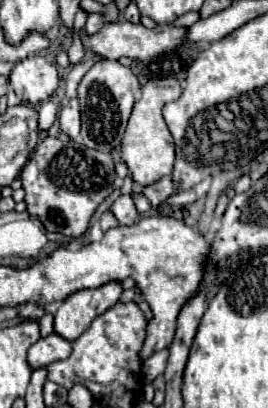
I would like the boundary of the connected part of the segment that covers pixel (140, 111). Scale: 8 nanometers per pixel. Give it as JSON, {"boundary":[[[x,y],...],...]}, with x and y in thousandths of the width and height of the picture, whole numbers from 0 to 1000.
{"boundary":[[[649,189],[567,194],[530,213],[530,233],[500,257],[493,287],[478,297],[463,341],[455,341],[455,390],[478,404],[500,449],[552,458],[597,444],[612,429],[642,424],[649,409],[649,341],[612,301],[604,262],[634,248],[657,248],[679,233],[679,213]]]}

